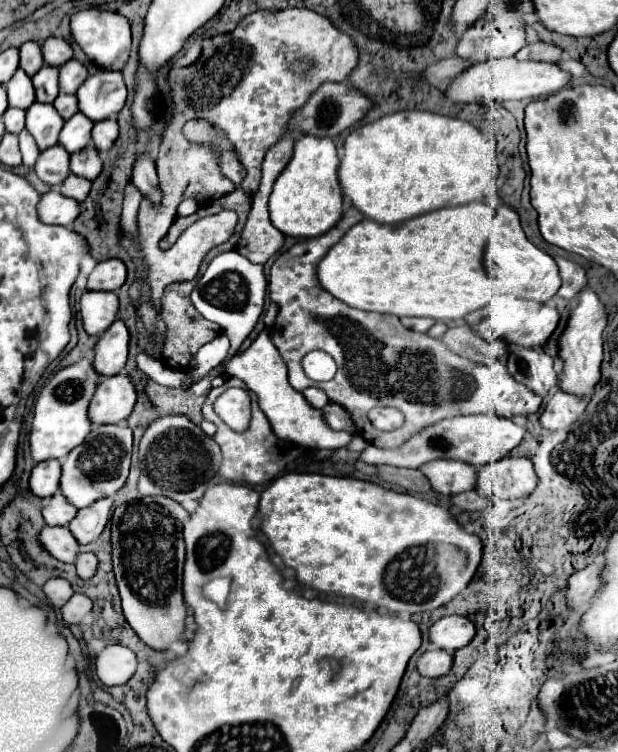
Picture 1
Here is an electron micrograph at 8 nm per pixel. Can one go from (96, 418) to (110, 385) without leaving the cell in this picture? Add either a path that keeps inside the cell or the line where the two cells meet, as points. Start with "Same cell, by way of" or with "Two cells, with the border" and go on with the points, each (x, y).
Same cell, by way of (109, 404)

